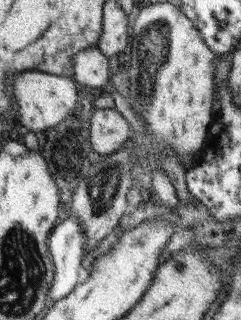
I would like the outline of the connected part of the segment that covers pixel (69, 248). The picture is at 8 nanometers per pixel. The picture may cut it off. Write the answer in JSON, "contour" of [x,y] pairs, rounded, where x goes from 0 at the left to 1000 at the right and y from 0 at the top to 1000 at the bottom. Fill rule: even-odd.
{"contour":[[[307,669],[245,691],[241,703],[207,728],[199,750],[203,788],[228,828],[228,863],[216,891],[207,891],[199,922],[207,925],[207,938],[224,944],[274,925],[295,906],[307,906],[307,897],[349,869],[353,853],[340,816],[361,750],[349,741],[349,716],[332,713],[332,684]]]}

